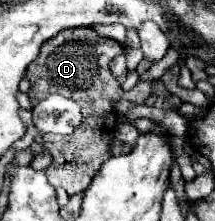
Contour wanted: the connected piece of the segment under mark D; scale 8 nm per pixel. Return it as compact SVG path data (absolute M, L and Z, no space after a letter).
M87 28L63 30L41 46L39 56L27 68L27 80L31 82L31 90L29 90L31 104L37 104L51 92L59 92L79 102L83 110L83 122L71 136L65 138L65 142L45 144L45 148L53 156L53 164L45 170L45 174L51 186L65 188L69 196L85 192L91 178L99 172L101 164L109 160L109 144L115 130L113 128L115 116L111 102L115 98L123 98L121 84L117 82L117 78L113 78L109 70L109 62L115 58L115 54L121 52L123 48L115 40L103 38L95 30L87 30Z

